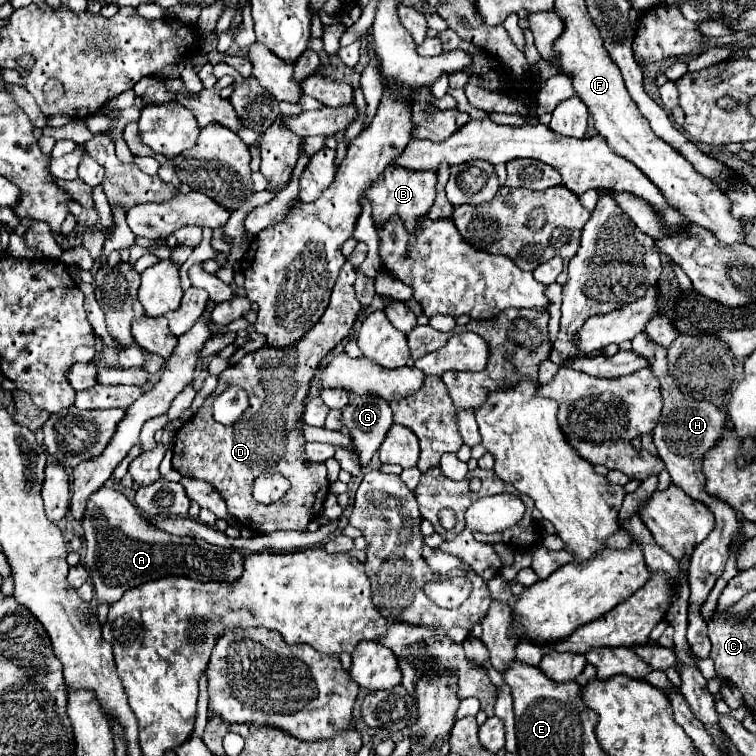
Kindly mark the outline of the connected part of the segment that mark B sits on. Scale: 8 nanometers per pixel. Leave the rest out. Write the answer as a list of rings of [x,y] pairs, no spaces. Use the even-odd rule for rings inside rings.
[[[391,163],[381,173],[381,179],[377,179],[377,183],[373,183],[373,187],[369,187],[367,197],[373,207],[375,223],[383,223],[391,215],[399,215],[401,221],[405,223],[405,227],[409,231],[415,231],[417,221],[421,221],[421,217],[431,209],[431,205],[435,201],[435,173],[433,171],[405,171],[403,167],[393,167],[393,163]]]

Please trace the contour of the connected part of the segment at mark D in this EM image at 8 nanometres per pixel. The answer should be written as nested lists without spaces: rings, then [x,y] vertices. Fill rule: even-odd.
[[[345,261],[321,321],[295,347],[261,347],[259,351],[245,355],[235,367],[225,369],[219,375],[219,383],[213,395],[207,397],[199,413],[177,431],[177,443],[173,447],[173,469],[177,469],[181,475],[209,481],[225,499],[229,513],[255,533],[267,535],[279,529],[305,531],[307,523],[323,509],[325,495],[329,493],[327,469],[323,463],[305,459],[301,419],[309,383],[315,371],[319,369],[325,355],[349,335],[349,329],[361,311],[353,287],[355,277],[357,275],[351,261]],[[229,385],[237,385],[247,391],[249,409],[235,423],[221,425],[213,419],[213,399]],[[271,467],[277,467],[277,471],[289,479],[291,487],[279,501],[263,505],[253,499],[253,481],[261,471]]]

